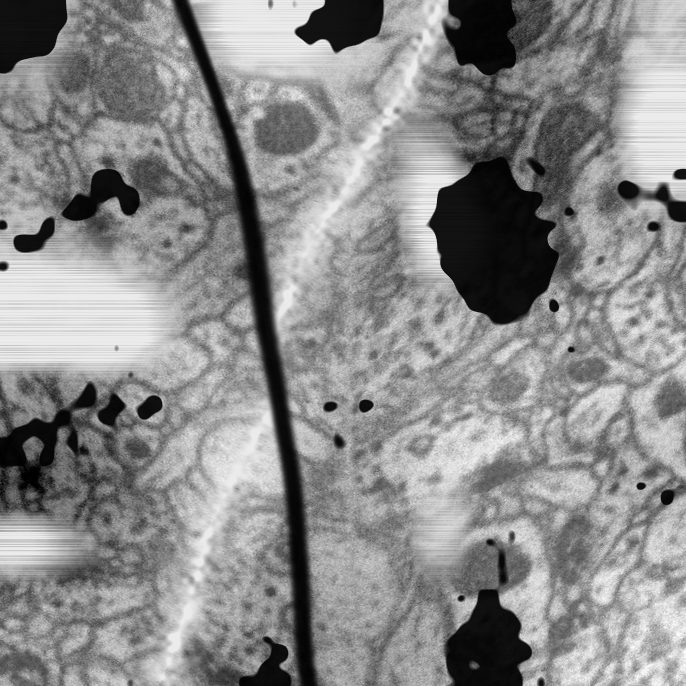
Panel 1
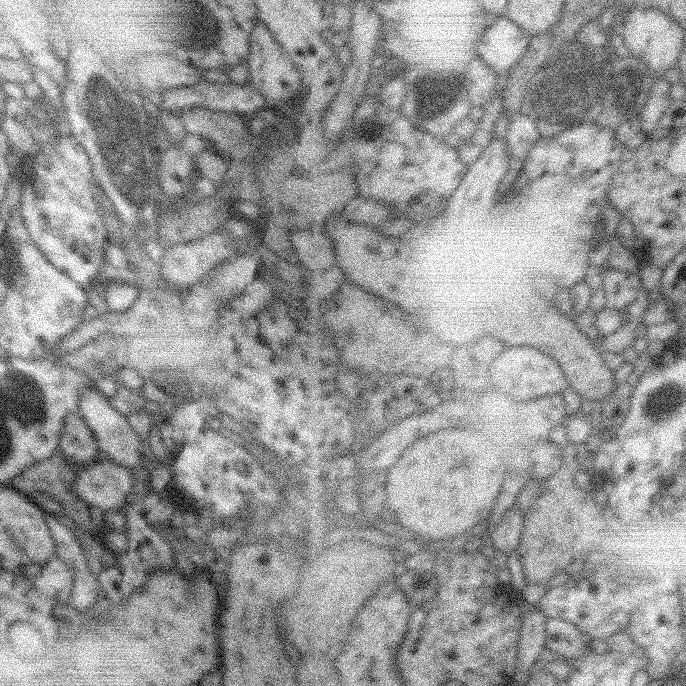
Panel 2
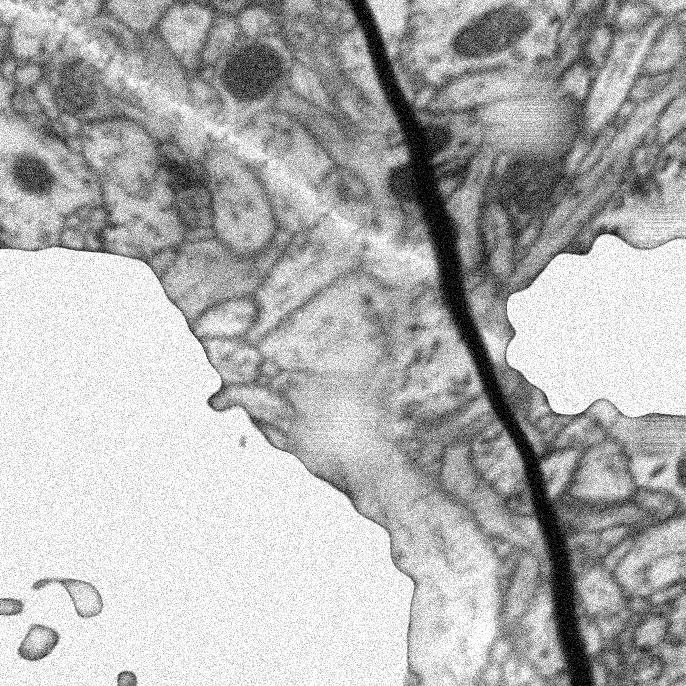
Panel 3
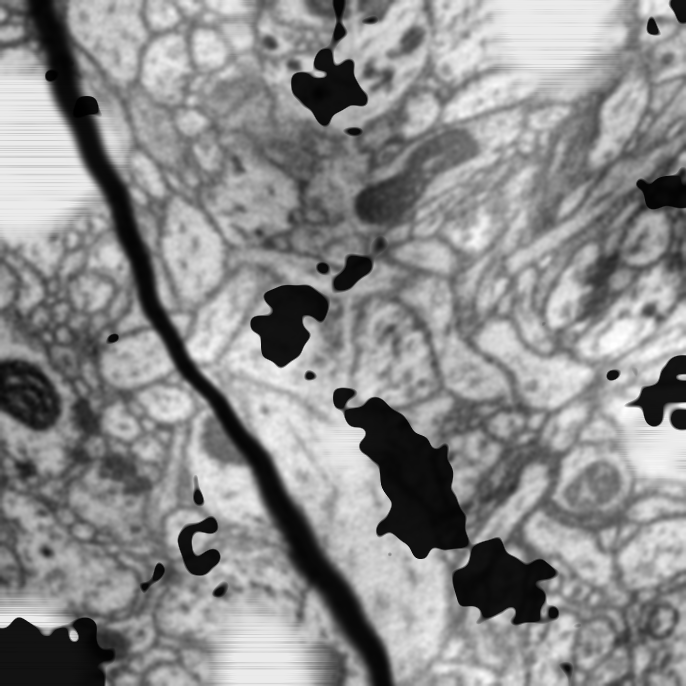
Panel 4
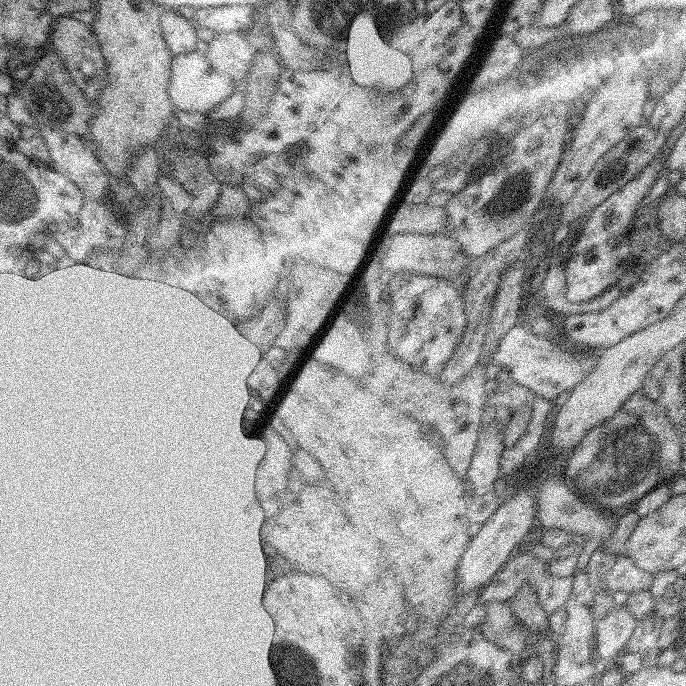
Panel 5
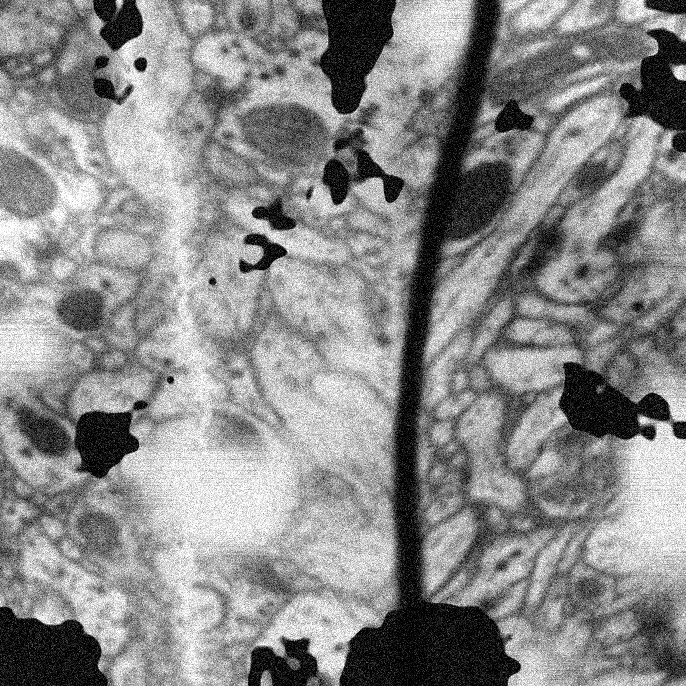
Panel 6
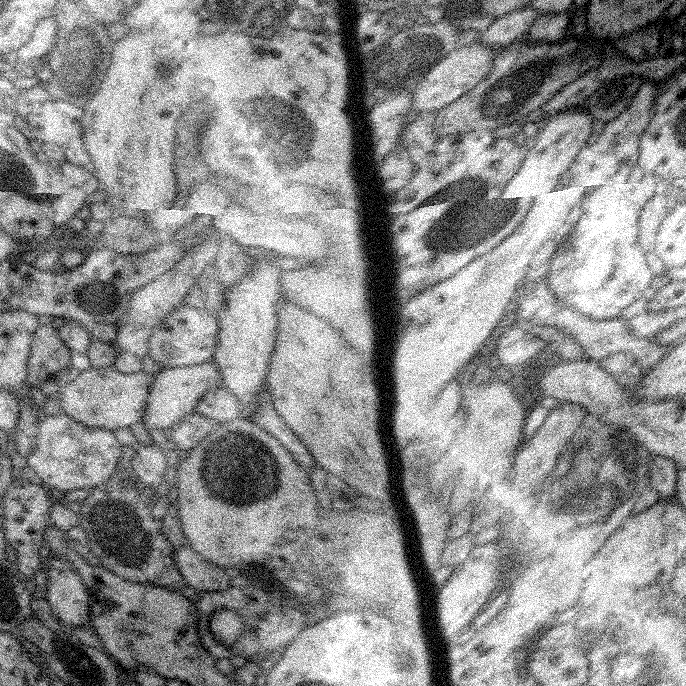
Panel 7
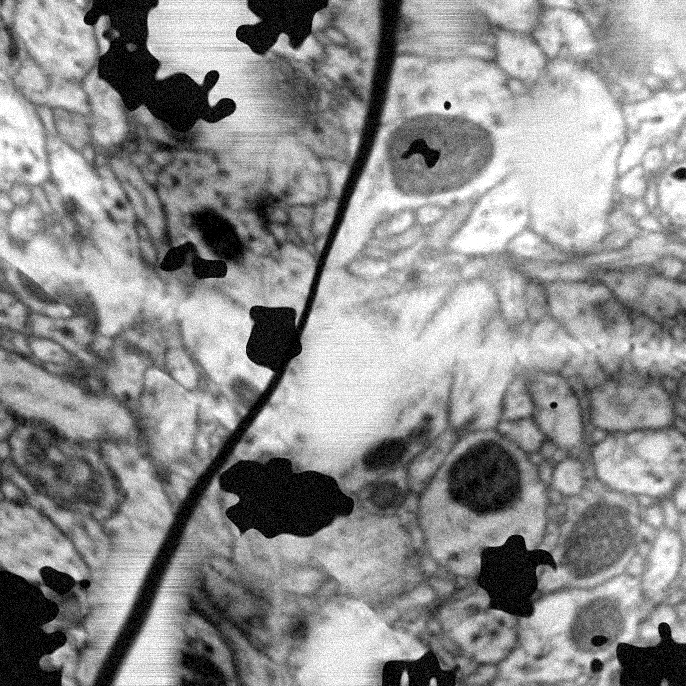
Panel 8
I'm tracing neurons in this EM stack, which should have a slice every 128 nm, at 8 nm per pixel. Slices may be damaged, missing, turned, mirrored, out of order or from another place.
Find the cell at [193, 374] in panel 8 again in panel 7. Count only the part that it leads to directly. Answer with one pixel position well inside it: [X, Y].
[518, 346]

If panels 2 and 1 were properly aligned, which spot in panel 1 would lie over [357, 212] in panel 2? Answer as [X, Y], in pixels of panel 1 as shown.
[298, 215]

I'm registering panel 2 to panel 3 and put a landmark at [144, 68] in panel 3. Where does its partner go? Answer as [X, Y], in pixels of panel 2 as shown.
[534, 88]

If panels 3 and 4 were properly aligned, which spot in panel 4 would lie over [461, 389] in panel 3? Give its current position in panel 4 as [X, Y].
[409, 399]

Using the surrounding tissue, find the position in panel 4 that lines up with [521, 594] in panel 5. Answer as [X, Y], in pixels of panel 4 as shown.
[501, 619]

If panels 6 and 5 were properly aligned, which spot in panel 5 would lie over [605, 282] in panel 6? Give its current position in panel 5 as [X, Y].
[634, 278]

